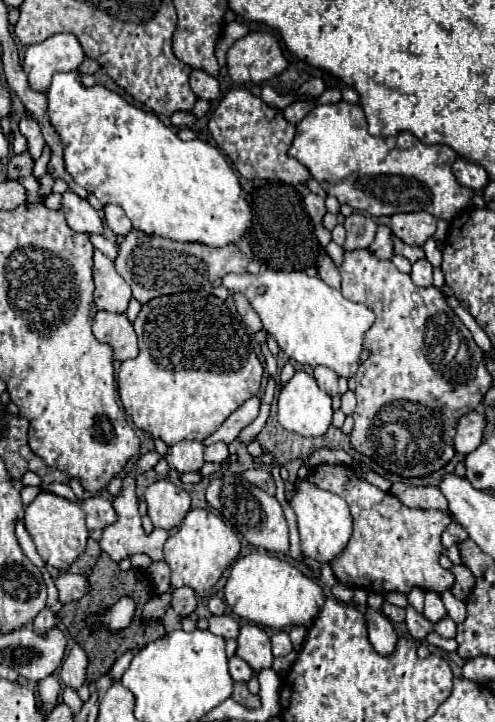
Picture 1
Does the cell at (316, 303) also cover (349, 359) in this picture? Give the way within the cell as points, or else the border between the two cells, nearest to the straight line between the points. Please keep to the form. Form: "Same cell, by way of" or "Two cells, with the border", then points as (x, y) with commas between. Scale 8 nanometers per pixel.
Same cell, by way of (329, 330)

